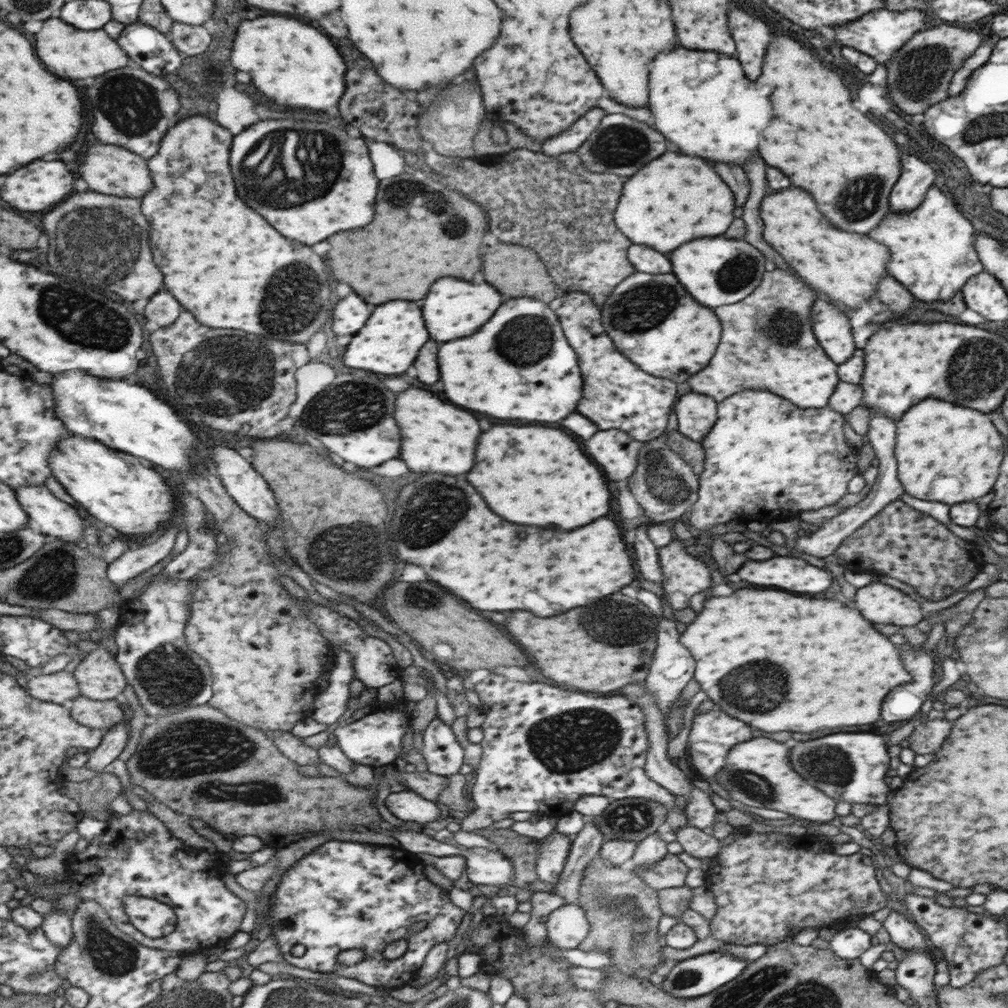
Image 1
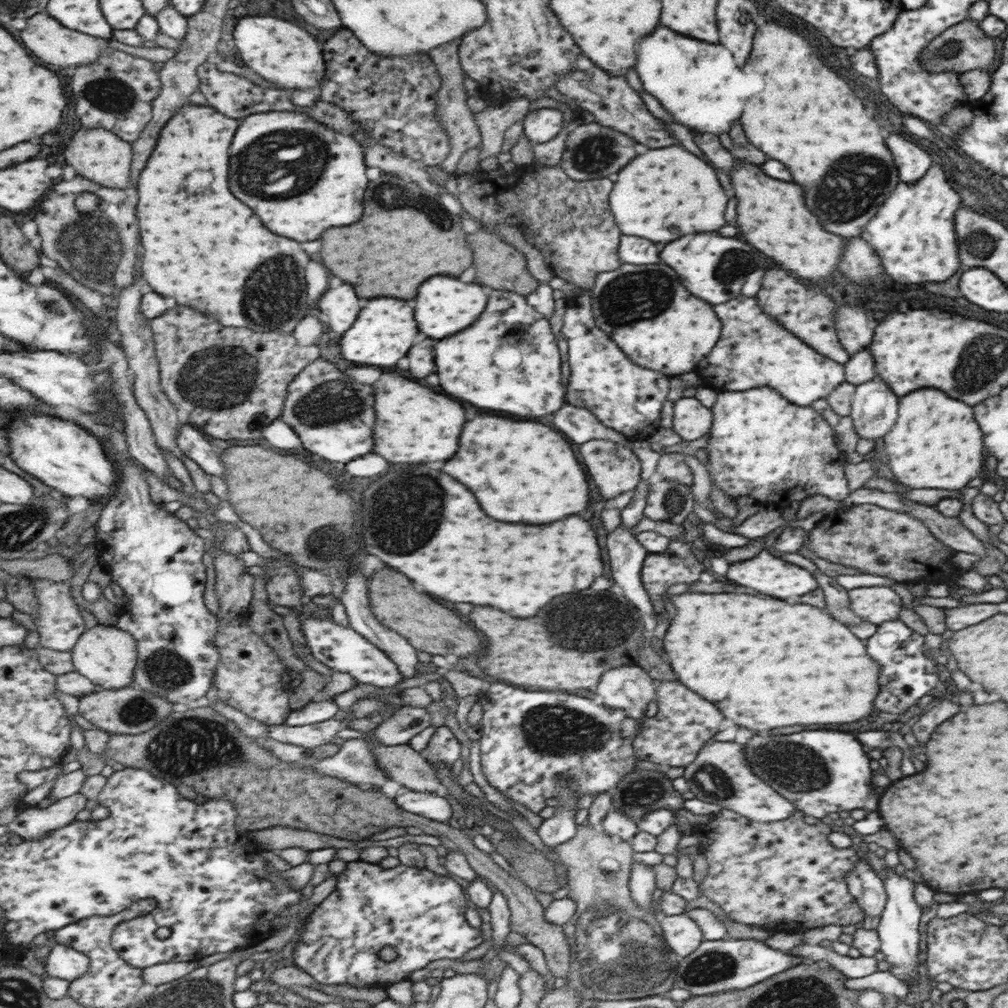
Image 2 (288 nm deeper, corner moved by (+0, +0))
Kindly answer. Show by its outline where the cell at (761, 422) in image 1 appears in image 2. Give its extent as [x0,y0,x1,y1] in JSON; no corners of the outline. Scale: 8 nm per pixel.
[703,386,851,502]

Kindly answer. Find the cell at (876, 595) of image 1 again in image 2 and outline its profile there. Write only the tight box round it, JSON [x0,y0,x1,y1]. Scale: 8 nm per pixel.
[849,588,901,626]

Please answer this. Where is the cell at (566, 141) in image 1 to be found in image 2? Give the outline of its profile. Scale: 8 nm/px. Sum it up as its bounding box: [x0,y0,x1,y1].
[521,108,565,144]

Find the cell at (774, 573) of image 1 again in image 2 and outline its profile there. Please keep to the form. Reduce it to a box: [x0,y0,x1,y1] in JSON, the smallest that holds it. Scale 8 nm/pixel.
[725,550,817,598]

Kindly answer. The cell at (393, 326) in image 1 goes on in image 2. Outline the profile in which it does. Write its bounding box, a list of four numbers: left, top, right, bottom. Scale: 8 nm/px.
[343,298,417,366]

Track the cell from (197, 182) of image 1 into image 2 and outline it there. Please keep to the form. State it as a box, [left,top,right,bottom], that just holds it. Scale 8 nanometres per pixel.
[137,104,317,334]

